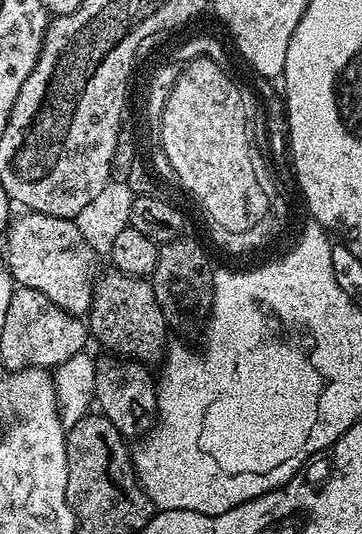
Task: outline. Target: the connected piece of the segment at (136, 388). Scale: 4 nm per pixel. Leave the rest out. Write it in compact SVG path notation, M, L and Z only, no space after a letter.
M113 354L96 361L97 373L93 395L100 415L112 422L126 438L141 438L157 422L157 385L155 376L148 372L144 363Z

